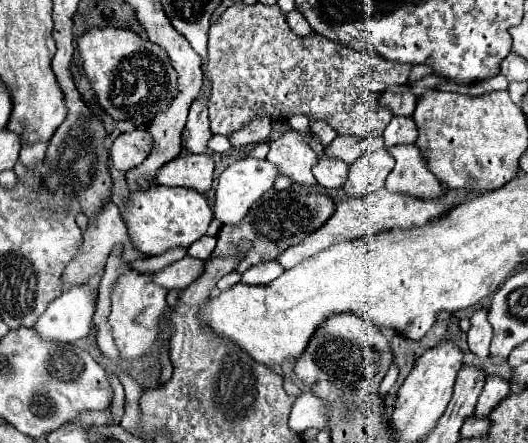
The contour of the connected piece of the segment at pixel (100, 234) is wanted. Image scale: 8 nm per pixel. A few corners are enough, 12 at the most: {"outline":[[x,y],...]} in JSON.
{"outline":[[107,200],[83,232],[77,256],[65,266],[63,288],[101,272],[115,244],[130,264],[135,250],[127,226]]}

